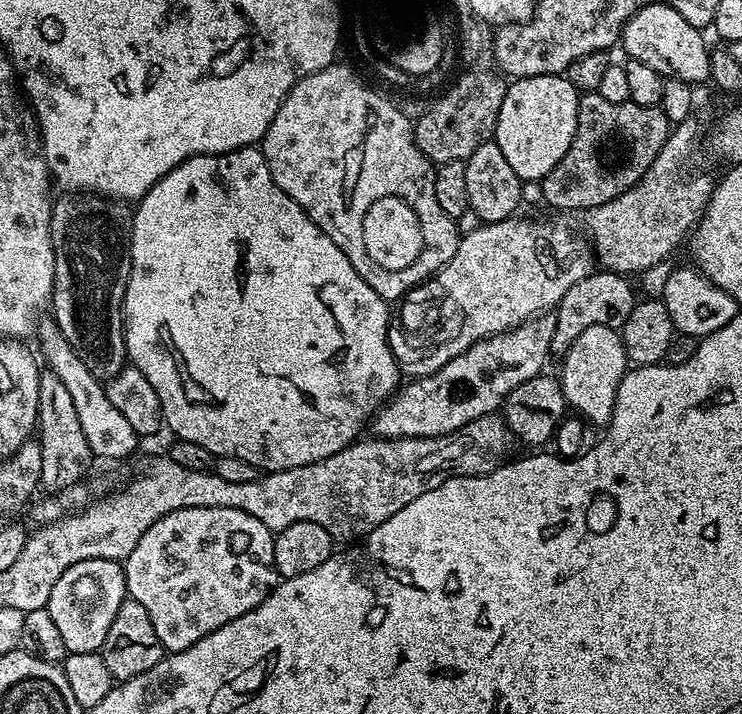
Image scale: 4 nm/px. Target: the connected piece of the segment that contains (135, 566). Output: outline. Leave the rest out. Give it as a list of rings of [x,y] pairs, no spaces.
[[[226,508],[174,510],[158,518],[158,522],[138,538],[138,546],[134,546],[122,562],[124,581],[128,596],[150,614],[154,634],[158,634],[158,642],[165,653],[181,652],[194,646],[194,642],[206,638],[206,634],[214,634],[214,630],[254,610],[270,595],[278,583],[274,566],[275,541],[273,531],[257,518],[242,510]]]

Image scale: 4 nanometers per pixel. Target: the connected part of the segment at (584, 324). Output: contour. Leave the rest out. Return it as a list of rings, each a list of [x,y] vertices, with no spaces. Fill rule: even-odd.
[[[593,270],[586,278],[574,282],[570,290],[560,299],[555,309],[556,333],[552,339],[552,352],[563,354],[568,347],[578,338],[578,334],[590,330],[590,326],[602,326],[620,330],[630,317],[631,310],[638,303],[638,296],[632,293],[632,288],[627,284],[625,277],[619,272],[607,270]]]

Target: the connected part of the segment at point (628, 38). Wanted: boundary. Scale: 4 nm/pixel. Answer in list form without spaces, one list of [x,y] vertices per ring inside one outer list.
[[[650,2],[642,10],[635,12],[626,22],[622,33],[625,57],[646,62],[646,66],[658,70],[665,78],[681,80],[699,86],[710,77],[710,48],[704,45],[705,33],[690,26],[678,10],[662,2]]]

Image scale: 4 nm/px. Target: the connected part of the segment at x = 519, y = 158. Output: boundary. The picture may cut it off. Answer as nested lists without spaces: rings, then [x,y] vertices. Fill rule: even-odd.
[[[563,75],[521,76],[511,83],[505,87],[500,100],[494,139],[520,181],[539,182],[554,170],[554,166],[558,166],[558,162],[562,162],[566,150],[570,150],[580,96]]]

